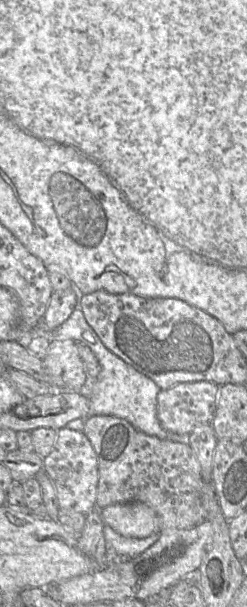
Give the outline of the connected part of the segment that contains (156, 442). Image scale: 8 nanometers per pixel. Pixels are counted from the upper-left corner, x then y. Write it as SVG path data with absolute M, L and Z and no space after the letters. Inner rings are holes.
M94 415L85 419L83 433L90 441L98 460L98 485L96 507L127 503L142 502L151 507L159 520L159 532L164 529L189 529L197 526L203 520L202 488L200 464L185 440L159 439L147 435L127 420L111 415Z

